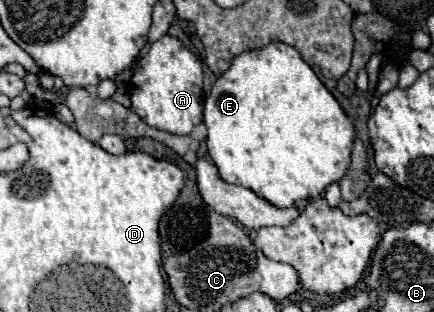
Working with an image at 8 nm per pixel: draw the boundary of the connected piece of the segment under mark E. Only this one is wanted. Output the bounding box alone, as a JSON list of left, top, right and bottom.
[203,42,355,208]

